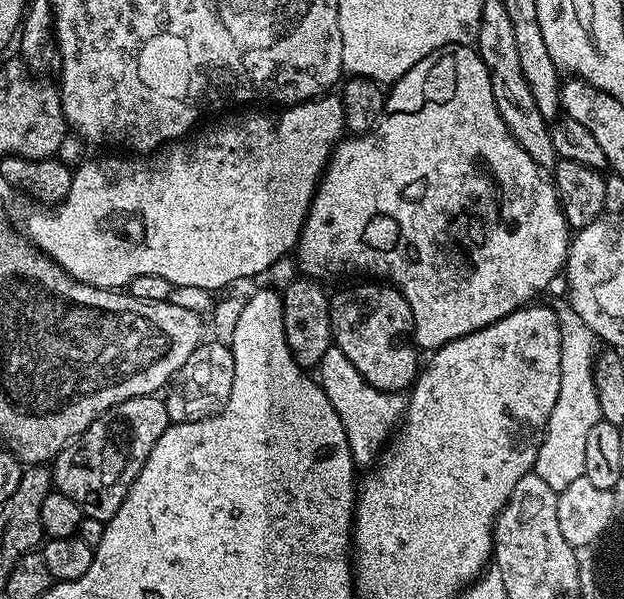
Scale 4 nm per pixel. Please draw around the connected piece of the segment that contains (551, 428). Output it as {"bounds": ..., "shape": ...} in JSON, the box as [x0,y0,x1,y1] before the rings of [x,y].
{"bounds":[532,306,602,493],"shape":[[[558,306],[556,313],[561,330],[559,397],[555,397],[555,409],[551,409],[551,417],[545,426],[545,436],[541,439],[532,474],[543,477],[543,481],[547,481],[553,491],[560,493],[567,489],[567,485],[571,485],[571,481],[579,481],[584,476],[587,465],[587,433],[591,433],[593,426],[602,417],[593,381],[595,356],[598,354],[594,333],[587,321],[583,321],[583,317],[575,313],[573,307]]]}

